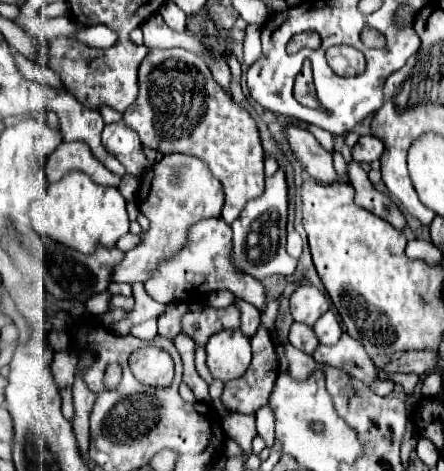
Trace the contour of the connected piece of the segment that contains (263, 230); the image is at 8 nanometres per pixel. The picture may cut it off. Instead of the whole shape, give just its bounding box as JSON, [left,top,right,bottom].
[229,169,297,279]

